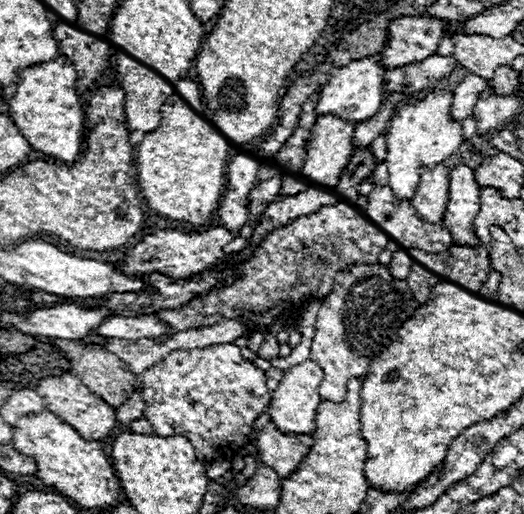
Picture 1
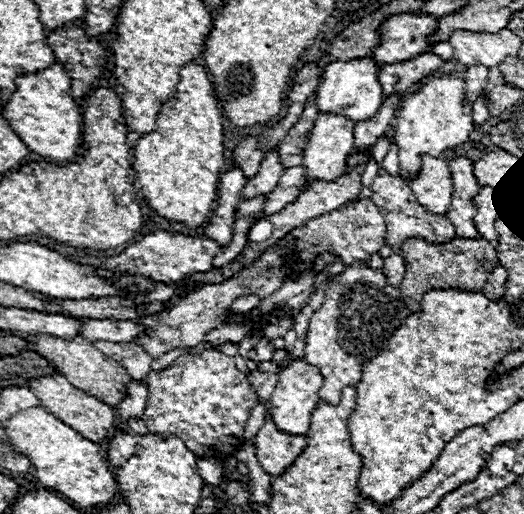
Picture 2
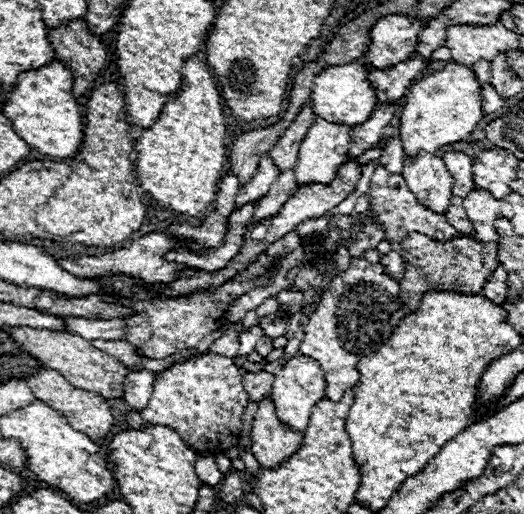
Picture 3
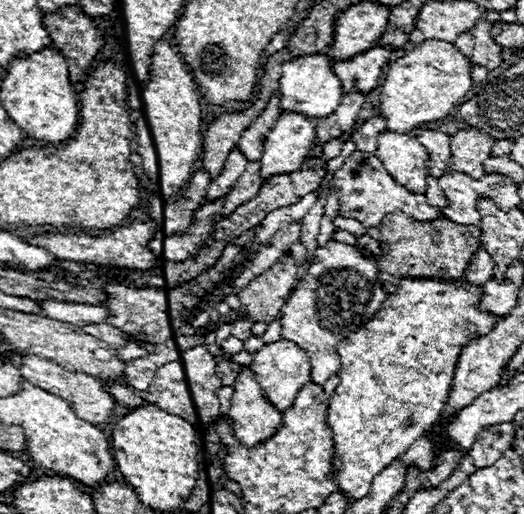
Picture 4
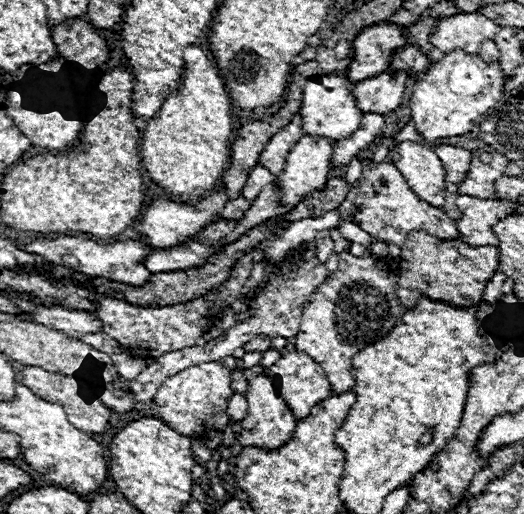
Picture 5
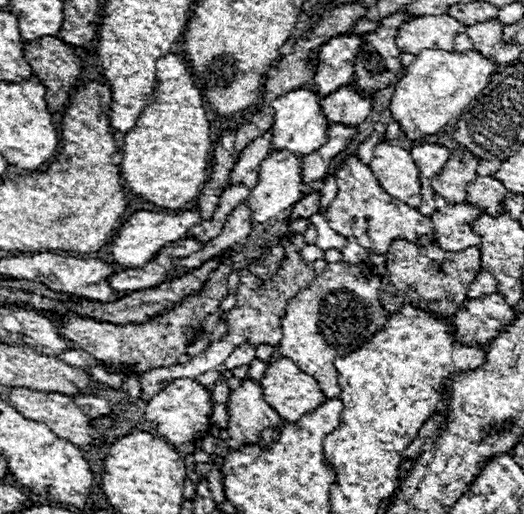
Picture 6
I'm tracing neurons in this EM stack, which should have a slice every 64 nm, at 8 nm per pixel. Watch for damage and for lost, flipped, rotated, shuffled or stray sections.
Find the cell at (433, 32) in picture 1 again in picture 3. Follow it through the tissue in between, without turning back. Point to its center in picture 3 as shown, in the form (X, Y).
(393, 39)

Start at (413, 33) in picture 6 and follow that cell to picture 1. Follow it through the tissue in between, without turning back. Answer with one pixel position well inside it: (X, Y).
(481, 55)

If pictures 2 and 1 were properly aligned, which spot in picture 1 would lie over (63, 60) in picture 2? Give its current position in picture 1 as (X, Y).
(69, 51)

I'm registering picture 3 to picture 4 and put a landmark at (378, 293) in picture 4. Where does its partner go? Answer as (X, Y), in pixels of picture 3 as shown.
(397, 309)

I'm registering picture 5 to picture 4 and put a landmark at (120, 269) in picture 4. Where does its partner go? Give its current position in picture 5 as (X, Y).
(125, 282)

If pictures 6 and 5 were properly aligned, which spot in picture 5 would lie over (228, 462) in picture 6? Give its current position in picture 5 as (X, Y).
(237, 450)

